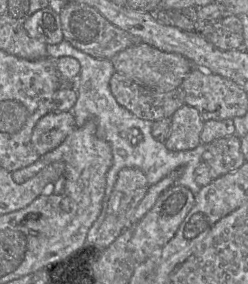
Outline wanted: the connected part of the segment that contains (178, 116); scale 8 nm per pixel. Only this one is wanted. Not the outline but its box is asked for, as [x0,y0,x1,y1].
[165,104,204,151]

